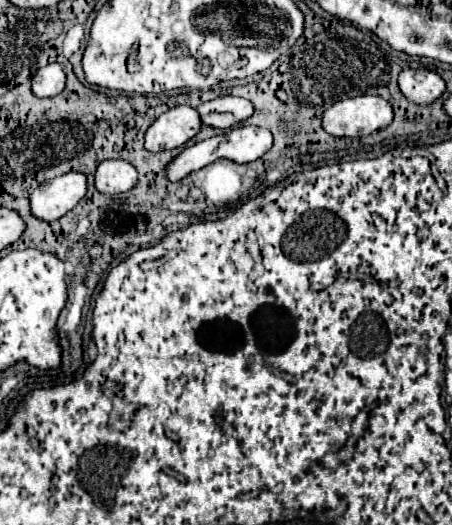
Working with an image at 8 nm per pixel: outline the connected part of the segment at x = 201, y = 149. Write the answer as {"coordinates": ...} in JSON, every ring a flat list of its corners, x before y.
{"coordinates":[[240,126,240,128,232,128,228,130,226,134,218,134,214,138,208,138,208,140,202,140,202,142,196,142,194,146,188,146,184,148,176,158,172,158,166,166,166,178,170,182,178,182,182,178,186,178,188,174,220,160,220,158,228,158,228,160,234,160,238,164,248,164,248,162,254,162,258,158,262,158,272,146,272,134,270,130,266,128,260,128,260,126]]}

